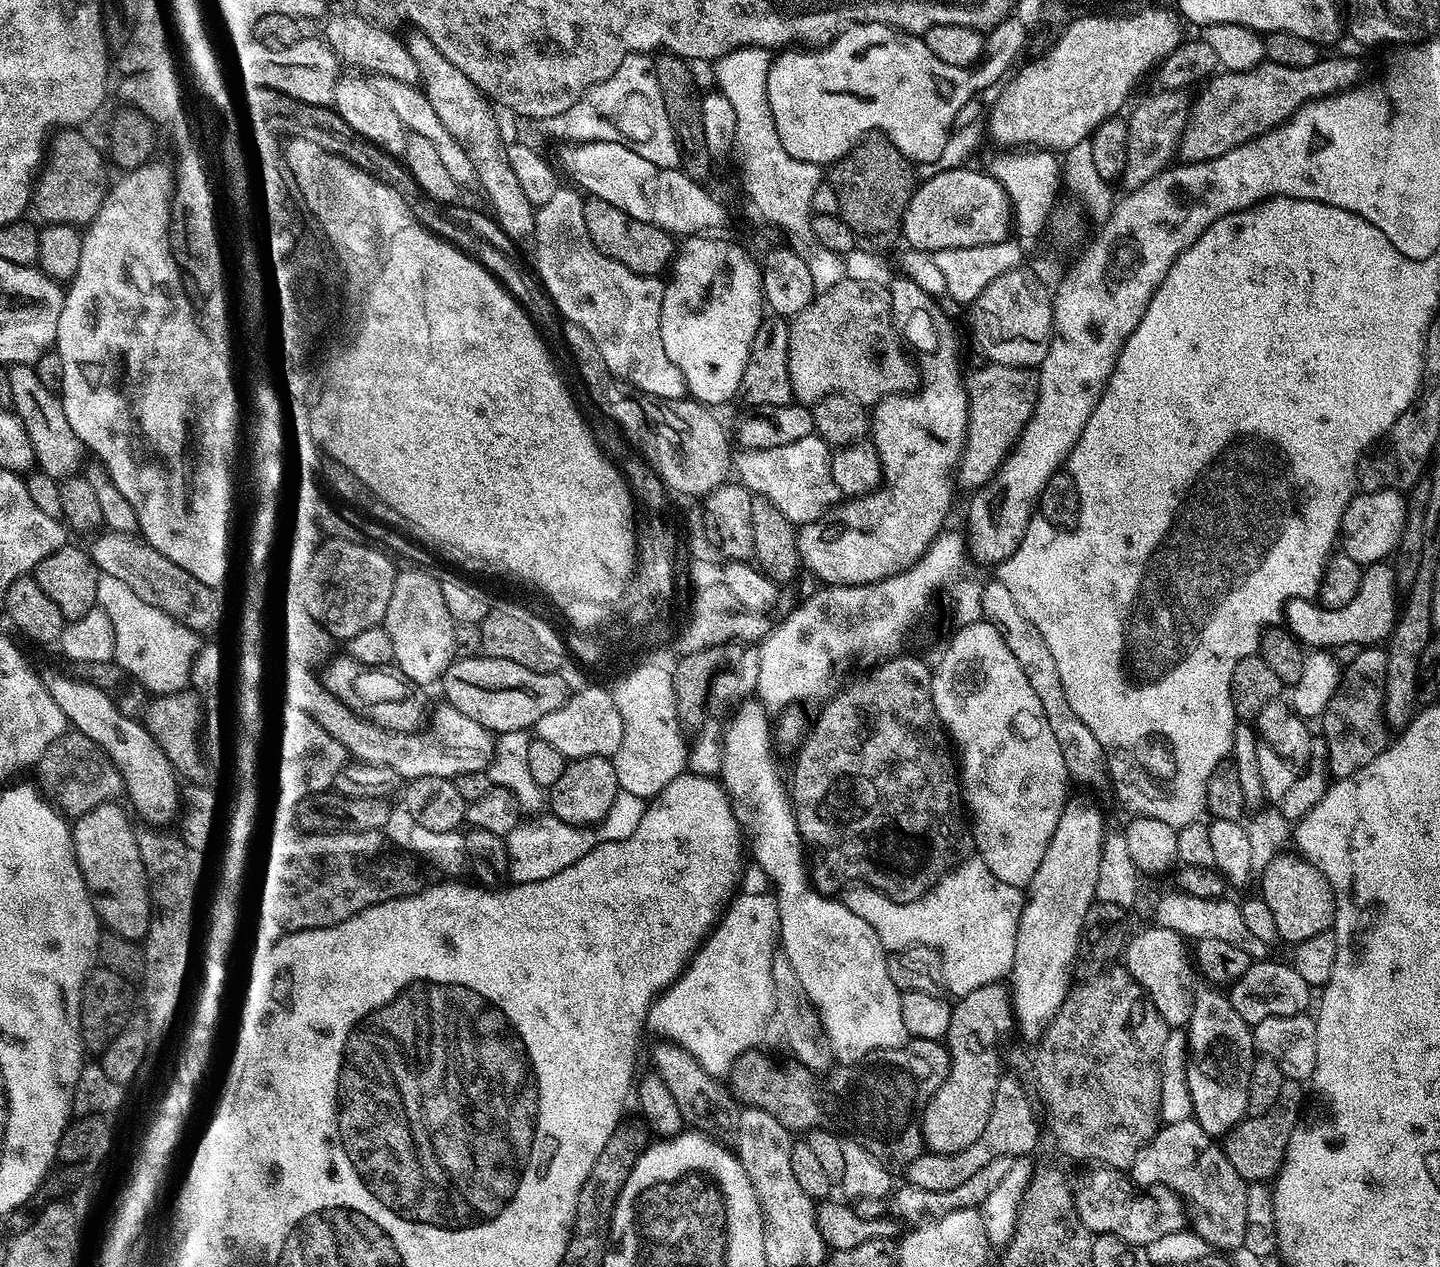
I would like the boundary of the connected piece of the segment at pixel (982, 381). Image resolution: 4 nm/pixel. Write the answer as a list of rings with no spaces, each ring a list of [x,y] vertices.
[[[985,363],[985,368],[967,373],[968,439],[958,469],[958,484],[967,490],[989,484],[1008,453],[1016,447],[1022,430],[1036,409],[1038,380],[1029,369],[1005,364]]]

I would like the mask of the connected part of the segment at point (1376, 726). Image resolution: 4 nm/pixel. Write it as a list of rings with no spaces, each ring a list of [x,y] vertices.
[[[1361,647],[1358,658],[1343,665],[1337,688],[1324,712],[1318,717],[1326,768],[1336,780],[1362,770],[1362,766],[1378,758],[1378,754],[1382,754],[1382,750],[1390,743],[1390,723],[1384,715],[1386,664],[1387,654],[1383,647]]]

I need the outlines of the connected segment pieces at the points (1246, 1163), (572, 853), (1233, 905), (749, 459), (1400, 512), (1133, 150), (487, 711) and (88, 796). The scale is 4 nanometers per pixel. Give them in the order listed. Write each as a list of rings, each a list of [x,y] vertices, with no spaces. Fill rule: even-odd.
[[[1284,1080],[1280,1096],[1270,1110],[1261,1116],[1249,1115],[1240,1121],[1230,1133],[1226,1153],[1231,1166],[1245,1182],[1268,1182],[1280,1171],[1290,1134],[1301,1123],[1300,1103],[1304,1100],[1305,1085],[1299,1080]],[[1232,1140],[1232,1141],[1231,1141]]]
[[[545,814],[541,820],[521,823],[520,827],[508,833],[506,837],[508,855],[511,857],[510,876],[516,884],[542,882],[554,878],[556,874],[574,866],[594,846],[591,831],[575,824],[567,824],[551,814]]]
[[[1178,890],[1173,892],[1174,894],[1162,897],[1156,906],[1155,923],[1159,927],[1174,930],[1188,940],[1217,938],[1222,942],[1233,943],[1234,946],[1241,947],[1256,962],[1269,957],[1270,946],[1260,941],[1247,929],[1237,901],[1232,902],[1228,900],[1229,898],[1219,900],[1195,898],[1193,895]]]
[[[815,433],[776,449],[741,451],[735,457],[734,468],[740,471],[739,483],[757,497],[768,499],[796,526],[821,521],[831,504],[841,499],[838,487],[832,486],[833,478],[828,477],[832,471],[831,445]]]
[[[1385,490],[1382,492],[1361,491],[1353,496],[1346,506],[1344,517],[1340,519],[1338,540],[1341,545],[1344,543],[1344,548],[1342,548],[1343,555],[1354,558],[1354,562],[1358,562],[1362,566],[1387,561],[1400,545],[1400,535],[1404,529],[1407,513],[1408,506],[1405,497],[1395,490]]]
[[[1156,90],[1153,96],[1148,96],[1132,112],[1132,117],[1127,117],[1128,123],[1128,154],[1126,156],[1125,170],[1122,175],[1122,183],[1125,189],[1140,188],[1150,178],[1154,178],[1159,172],[1164,171],[1173,163],[1172,155],[1177,155],[1180,140],[1184,136],[1184,128],[1190,119],[1190,96],[1184,90]]]
[[[477,654],[465,660],[457,658],[445,670],[443,699],[493,734],[522,732],[535,729],[546,714],[553,713],[564,704],[570,688],[564,685],[562,677],[550,672],[535,672],[526,666],[518,666],[518,662]]]
[[[68,730],[57,740],[49,739],[34,771],[40,779],[38,788],[44,799],[68,818],[87,817],[95,813],[92,811],[98,804],[104,804],[111,796],[120,796],[125,791],[119,768],[94,741],[75,730]]]

